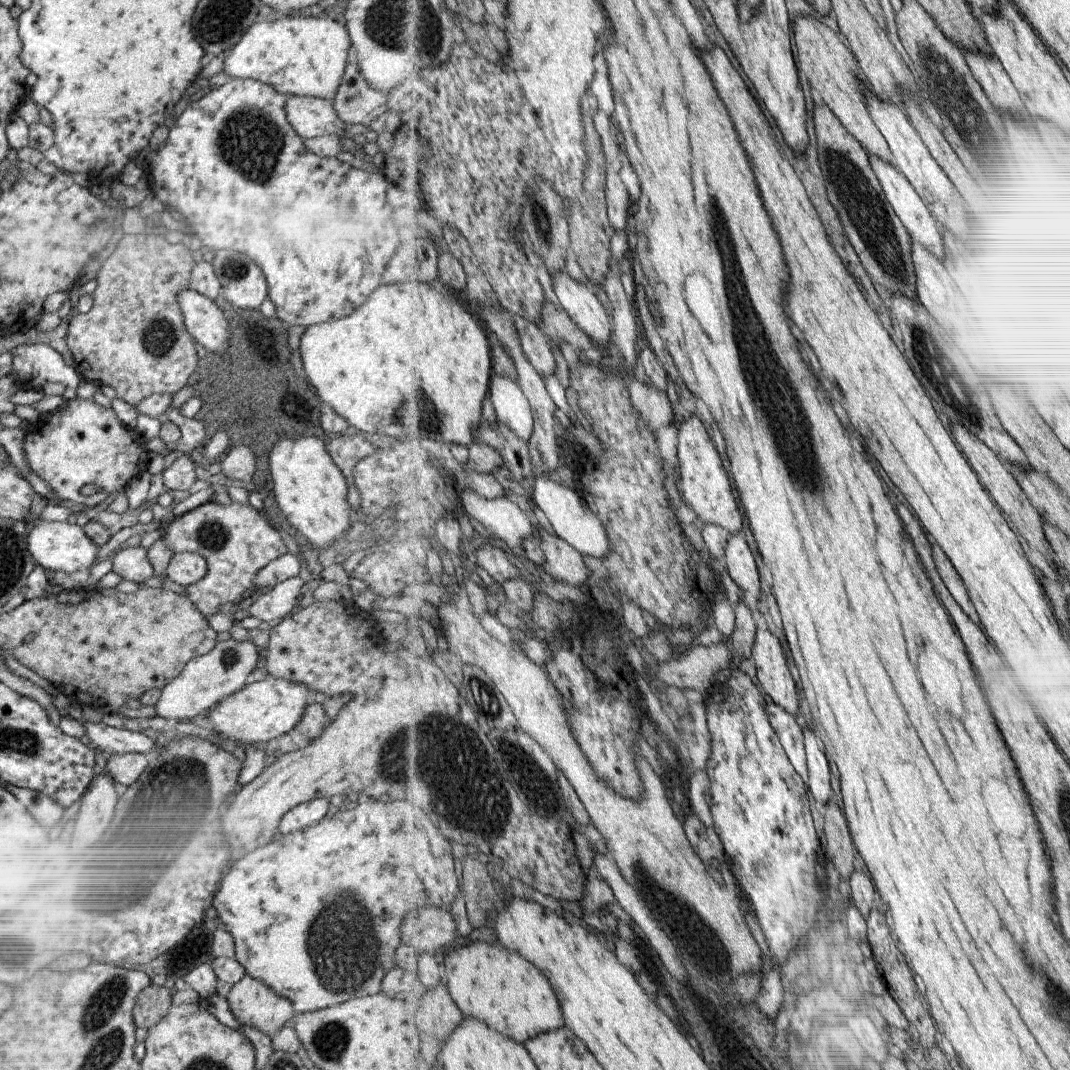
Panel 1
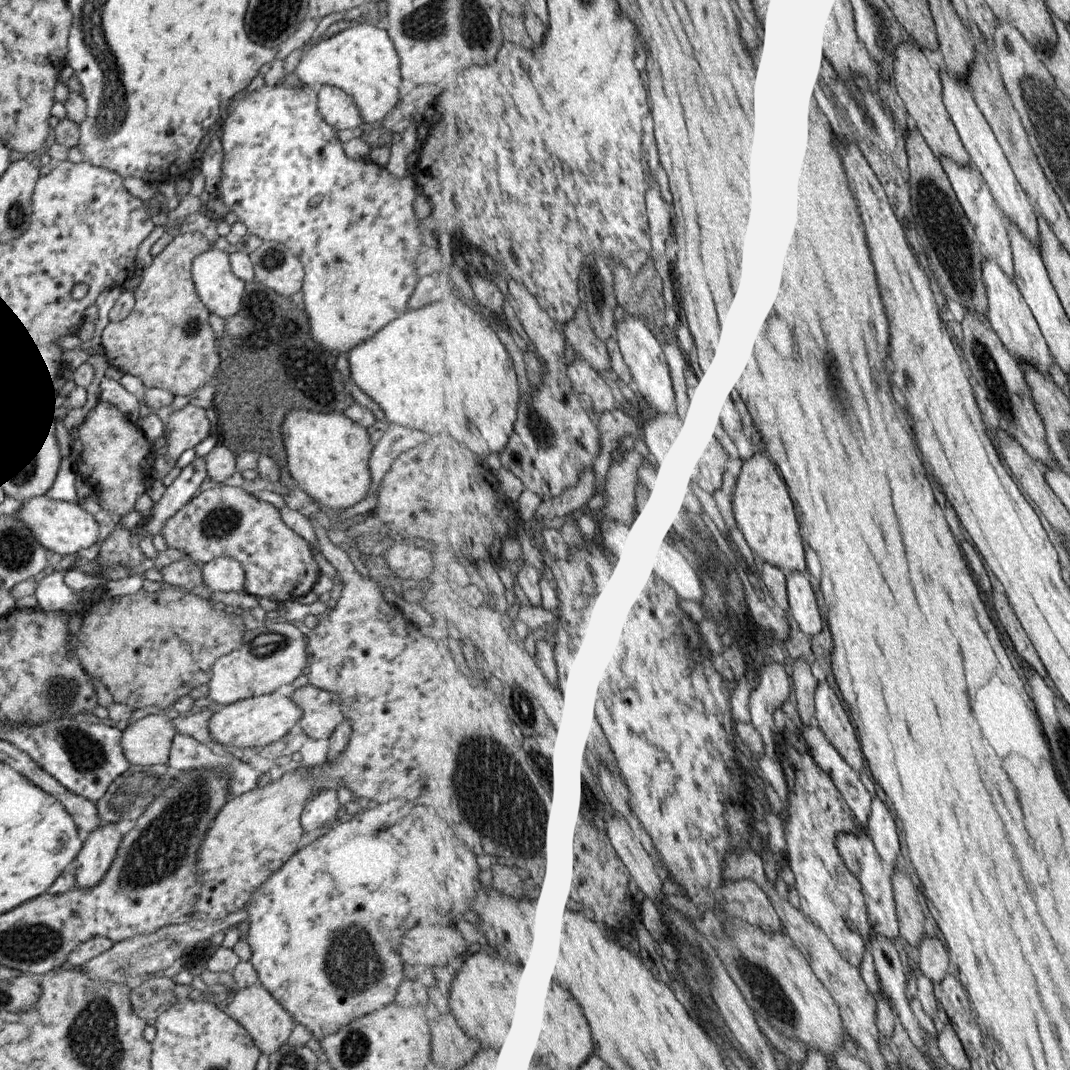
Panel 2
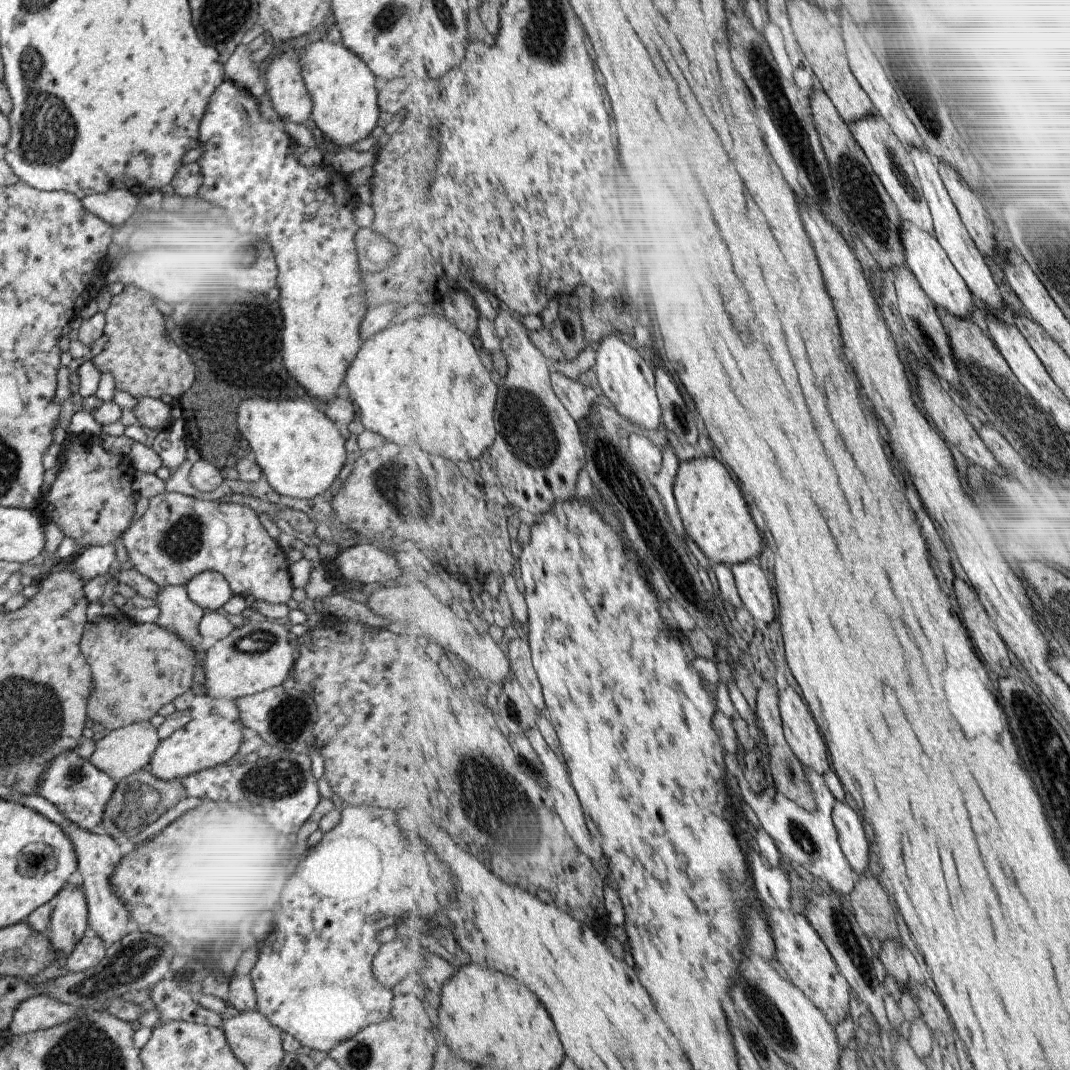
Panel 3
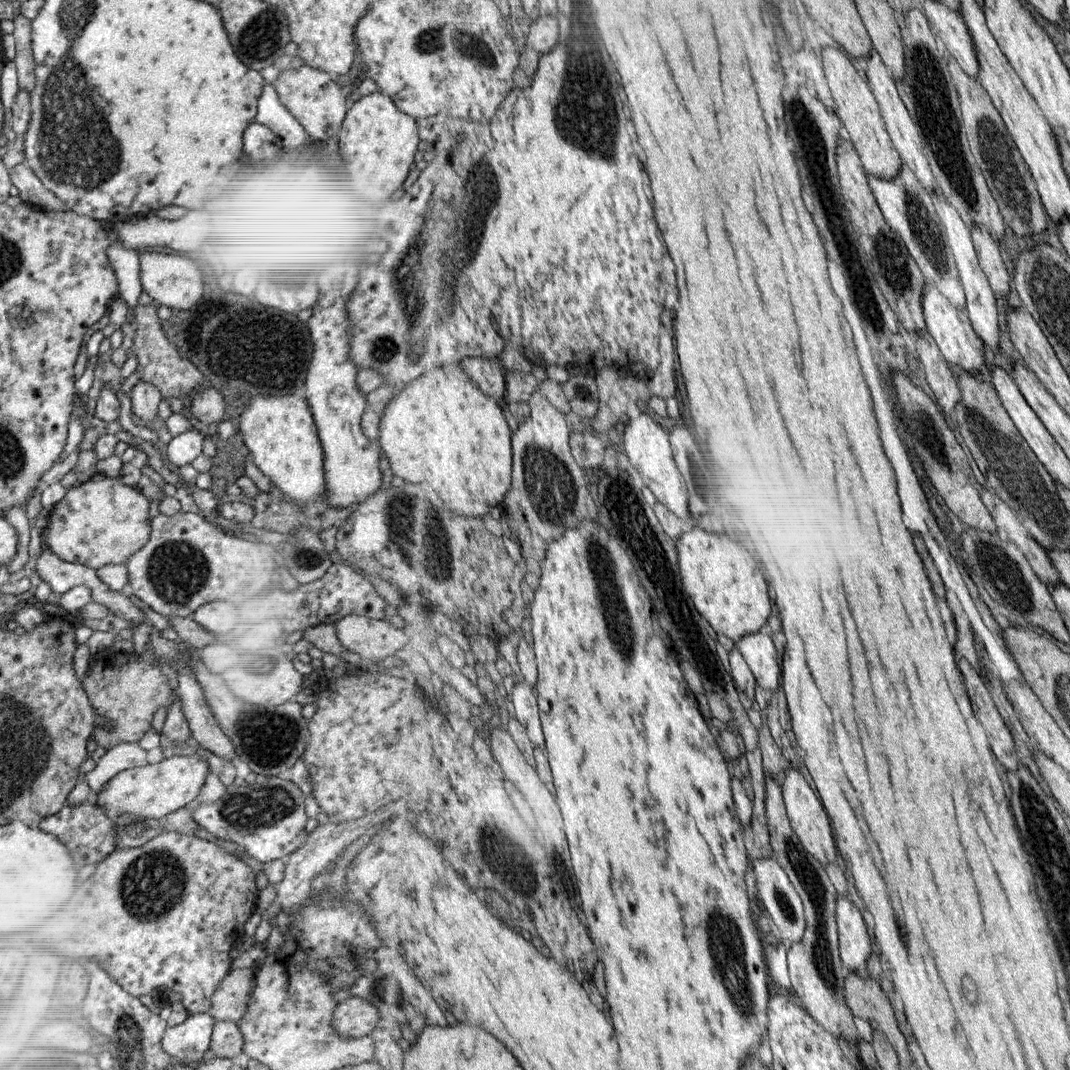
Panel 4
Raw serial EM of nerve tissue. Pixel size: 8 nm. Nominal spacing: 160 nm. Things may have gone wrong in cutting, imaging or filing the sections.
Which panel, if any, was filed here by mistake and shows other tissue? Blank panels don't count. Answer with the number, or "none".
none

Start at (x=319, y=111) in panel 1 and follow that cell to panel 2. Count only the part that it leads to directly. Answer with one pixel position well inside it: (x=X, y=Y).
(x=336, y=108)

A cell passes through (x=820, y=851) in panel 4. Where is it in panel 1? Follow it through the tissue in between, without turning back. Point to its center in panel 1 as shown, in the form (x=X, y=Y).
(x=772, y=670)

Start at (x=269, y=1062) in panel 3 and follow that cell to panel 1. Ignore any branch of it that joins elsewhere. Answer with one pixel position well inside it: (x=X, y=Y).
(x=252, y=1003)

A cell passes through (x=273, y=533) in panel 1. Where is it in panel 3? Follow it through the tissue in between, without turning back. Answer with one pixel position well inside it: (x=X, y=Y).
(x=180, y=536)

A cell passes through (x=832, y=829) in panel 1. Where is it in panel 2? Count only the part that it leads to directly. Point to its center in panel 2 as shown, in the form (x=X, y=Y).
(x=913, y=919)

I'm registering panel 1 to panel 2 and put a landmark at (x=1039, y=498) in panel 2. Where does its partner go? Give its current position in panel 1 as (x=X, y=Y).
(x=984, y=467)

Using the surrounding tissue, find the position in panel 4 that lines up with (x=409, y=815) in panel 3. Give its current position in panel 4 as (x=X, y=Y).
(x=396, y=851)

